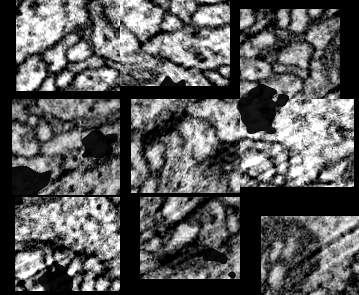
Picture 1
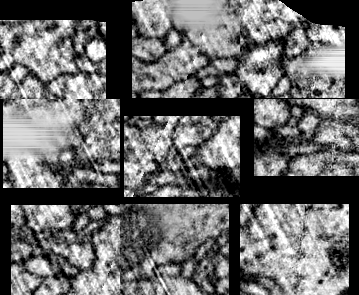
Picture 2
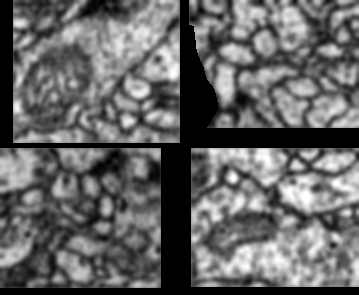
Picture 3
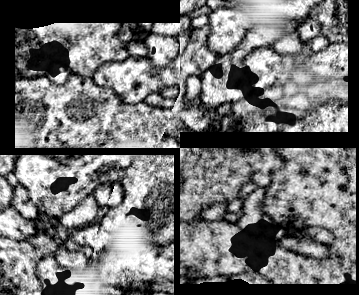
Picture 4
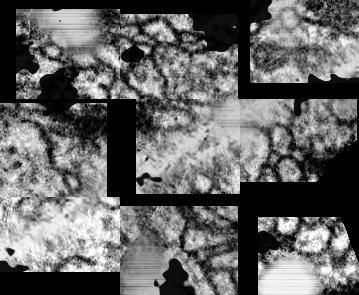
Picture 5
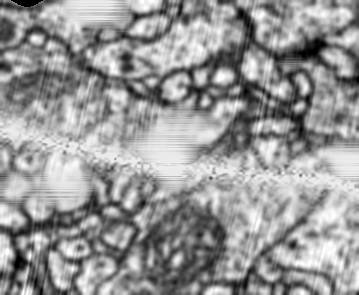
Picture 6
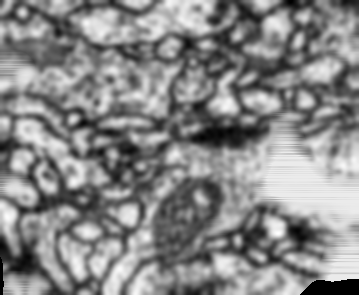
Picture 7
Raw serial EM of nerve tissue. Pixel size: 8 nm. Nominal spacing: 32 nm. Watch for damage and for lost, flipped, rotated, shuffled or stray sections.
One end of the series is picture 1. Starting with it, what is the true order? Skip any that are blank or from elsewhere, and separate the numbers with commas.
1, 6, 3, 7, 2, 5, 4

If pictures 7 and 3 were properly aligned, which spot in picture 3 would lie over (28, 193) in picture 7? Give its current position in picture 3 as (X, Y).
(248, 56)

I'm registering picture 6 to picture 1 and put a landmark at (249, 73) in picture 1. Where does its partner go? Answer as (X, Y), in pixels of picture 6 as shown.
(71, 252)

